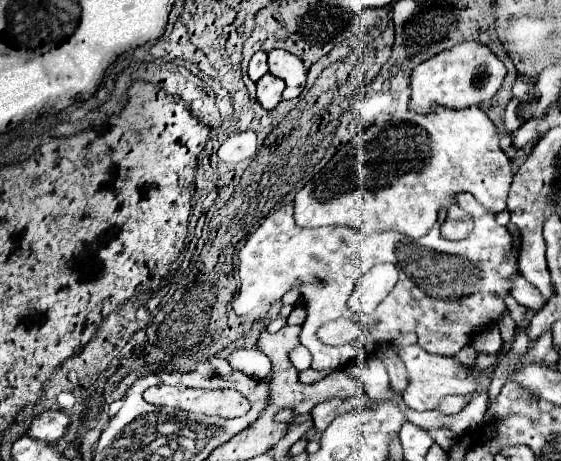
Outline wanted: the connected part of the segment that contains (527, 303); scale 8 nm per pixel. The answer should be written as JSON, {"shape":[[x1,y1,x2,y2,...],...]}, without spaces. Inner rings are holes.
{"shape":[[517,274,513,278,511,296,531,312,539,312,545,304,545,298,539,294,539,290,527,278,523,278,523,274]]}

